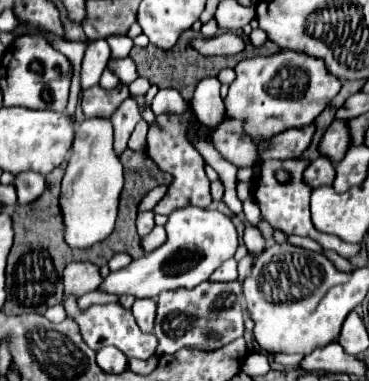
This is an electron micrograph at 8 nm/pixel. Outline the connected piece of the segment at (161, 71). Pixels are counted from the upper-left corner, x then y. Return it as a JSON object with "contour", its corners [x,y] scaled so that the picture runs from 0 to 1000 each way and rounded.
{"contour":[[[512,79],[512,84],[501,84],[501,121],[496,115],[480,115],[463,131],[436,131],[436,126],[415,121],[415,115],[404,115],[398,126],[371,126],[366,121],[350,147],[366,157],[371,184],[377,184],[377,199],[404,205],[431,231],[480,231],[485,247],[512,268],[523,257],[523,236],[528,236],[528,226],[534,226],[534,215],[545,205],[588,199],[599,178],[615,178],[615,173],[631,178],[653,157],[648,142],[642,147],[583,147],[583,152],[561,152],[561,147],[539,142],[534,131],[518,131],[518,115],[512,115],[518,100],[523,100],[523,84]]]}

